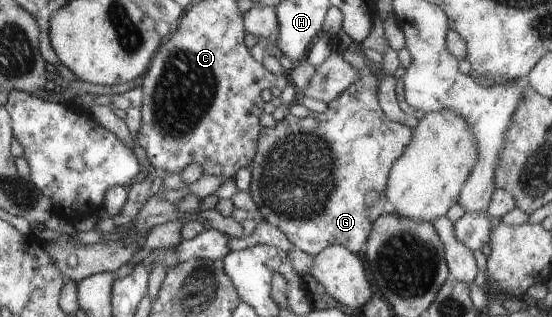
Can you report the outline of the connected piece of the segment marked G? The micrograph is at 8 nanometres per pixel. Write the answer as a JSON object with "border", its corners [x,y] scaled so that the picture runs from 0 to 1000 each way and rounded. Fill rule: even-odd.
{"border":[[[658,221],[652,249],[629,274],[618,297],[603,319],[592,325],[592,350],[585,356],[562,353],[553,375],[540,375],[531,363],[520,356],[520,369],[511,382],[504,382],[498,401],[473,401],[469,407],[469,432],[466,432],[466,473],[458,511],[453,524],[457,552],[453,615],[469,659],[469,672],[493,713],[502,716],[518,744],[520,754],[538,785],[560,804],[574,808],[585,785],[603,773],[621,773],[632,792],[656,804],[659,779],[665,773],[665,754],[679,697],[703,666],[703,634],[697,618],[701,599],[703,555],[712,524],[712,514],[730,489],[737,457],[743,457],[752,413],[737,394],[719,391],[716,382],[707,382],[694,360],[687,334],[685,312],[685,268],[683,243],[678,230],[667,221]]]}

